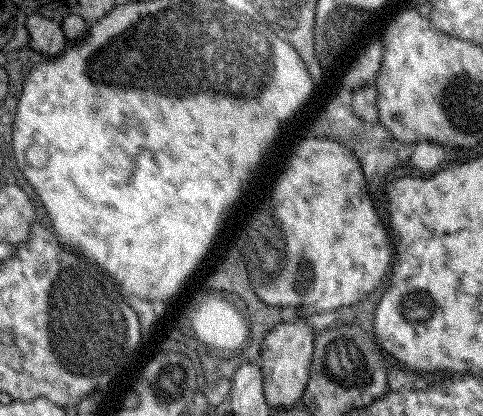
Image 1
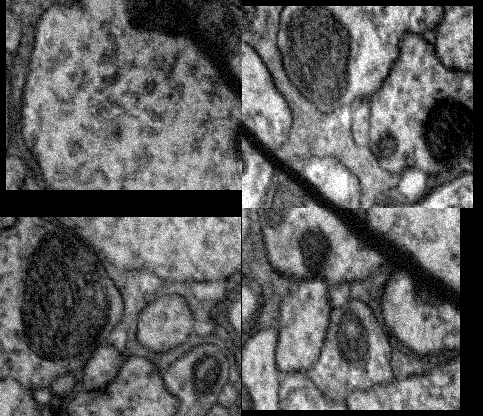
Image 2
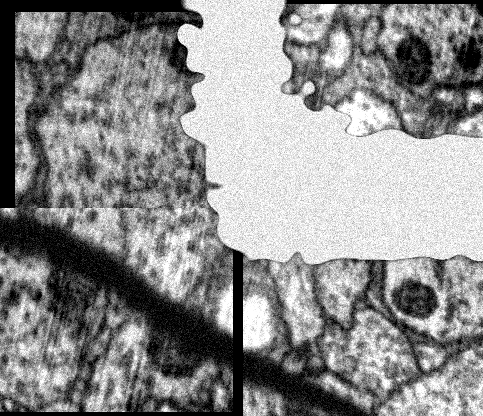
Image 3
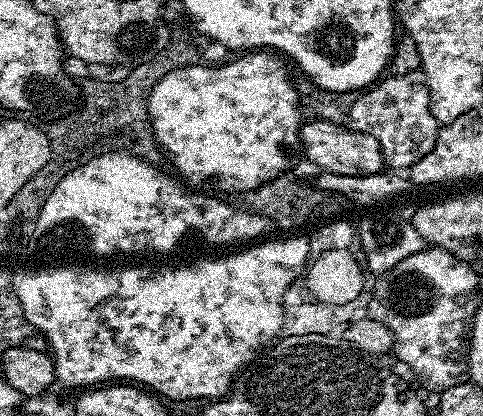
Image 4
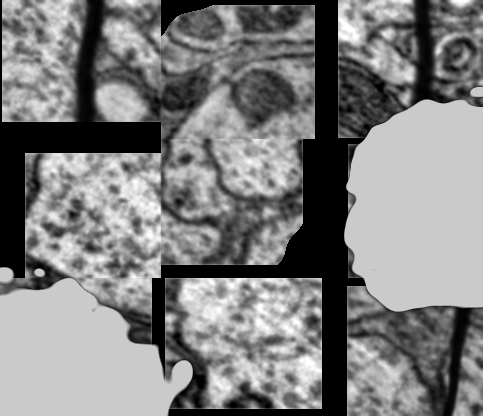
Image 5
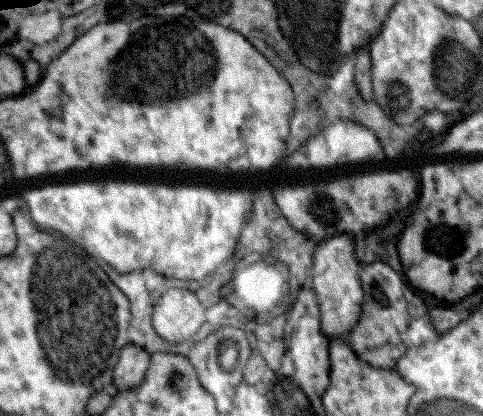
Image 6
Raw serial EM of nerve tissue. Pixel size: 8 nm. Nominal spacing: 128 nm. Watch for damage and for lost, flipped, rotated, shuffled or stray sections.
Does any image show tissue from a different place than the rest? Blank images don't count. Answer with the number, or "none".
none

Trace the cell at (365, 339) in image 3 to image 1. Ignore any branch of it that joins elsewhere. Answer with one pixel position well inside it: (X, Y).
(347, 371)

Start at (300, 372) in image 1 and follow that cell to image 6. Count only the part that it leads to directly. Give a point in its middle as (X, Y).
(337, 281)

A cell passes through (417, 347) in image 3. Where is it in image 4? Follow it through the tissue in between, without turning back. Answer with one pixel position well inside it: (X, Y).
(406, 57)

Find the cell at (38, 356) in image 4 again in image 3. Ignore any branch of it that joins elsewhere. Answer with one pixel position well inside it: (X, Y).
(41, 17)

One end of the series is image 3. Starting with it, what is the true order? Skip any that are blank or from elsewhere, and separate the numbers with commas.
3, 5, 4, 6, 2, 1

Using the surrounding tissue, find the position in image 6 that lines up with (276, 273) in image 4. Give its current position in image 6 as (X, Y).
(165, 247)

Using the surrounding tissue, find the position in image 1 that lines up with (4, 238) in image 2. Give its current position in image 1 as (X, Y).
(19, 252)

